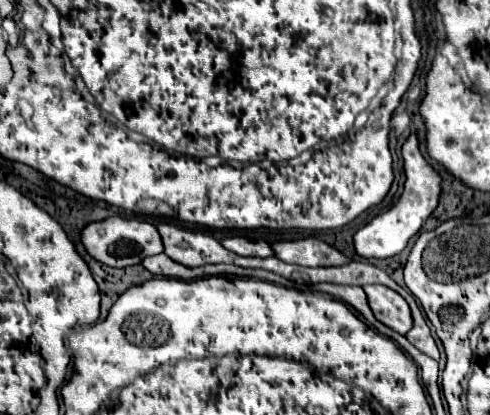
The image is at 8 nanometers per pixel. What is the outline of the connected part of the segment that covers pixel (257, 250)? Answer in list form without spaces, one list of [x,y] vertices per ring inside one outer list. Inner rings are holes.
[[[229,237],[223,239],[221,245],[225,249],[243,255],[243,257],[273,257],[273,249],[265,239],[249,239],[249,237]]]

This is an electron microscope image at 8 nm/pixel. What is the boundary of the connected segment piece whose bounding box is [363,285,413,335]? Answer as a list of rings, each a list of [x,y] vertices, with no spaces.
[[[367,285],[363,289],[369,297],[369,305],[373,309],[373,315],[383,325],[391,327],[393,331],[407,335],[409,329],[413,327],[411,309],[409,309],[407,301],[399,293],[395,293],[393,289],[389,289],[385,285]]]

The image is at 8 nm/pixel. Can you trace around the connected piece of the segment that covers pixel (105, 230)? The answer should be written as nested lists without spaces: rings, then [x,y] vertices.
[[[109,217],[105,221],[97,221],[97,223],[89,223],[83,231],[81,231],[81,241],[87,249],[87,253],[91,257],[95,257],[97,261],[111,265],[111,267],[129,267],[129,265],[137,265],[141,263],[145,257],[149,255],[157,255],[163,253],[163,241],[161,235],[157,231],[157,227],[153,227],[147,221],[137,221],[137,219],[121,219],[121,217]]]

